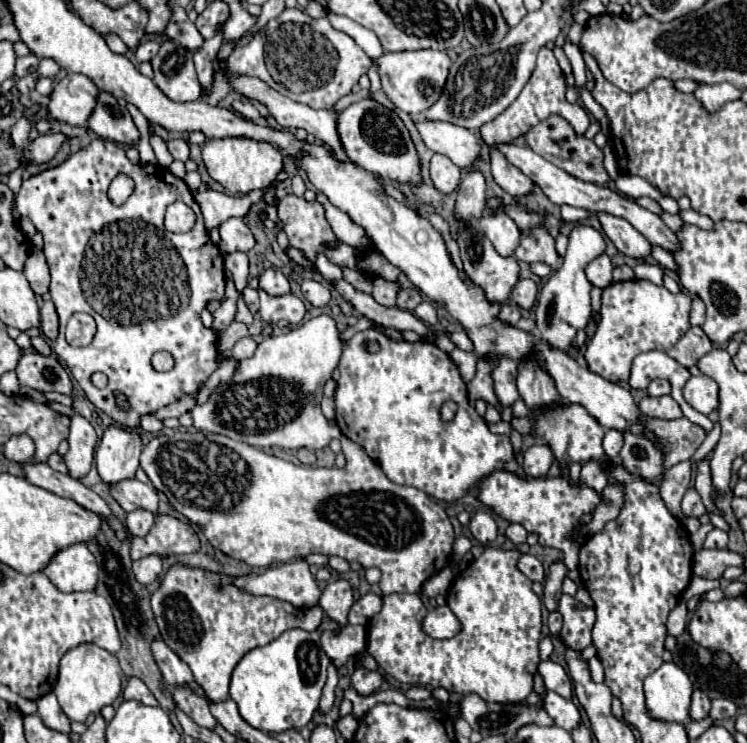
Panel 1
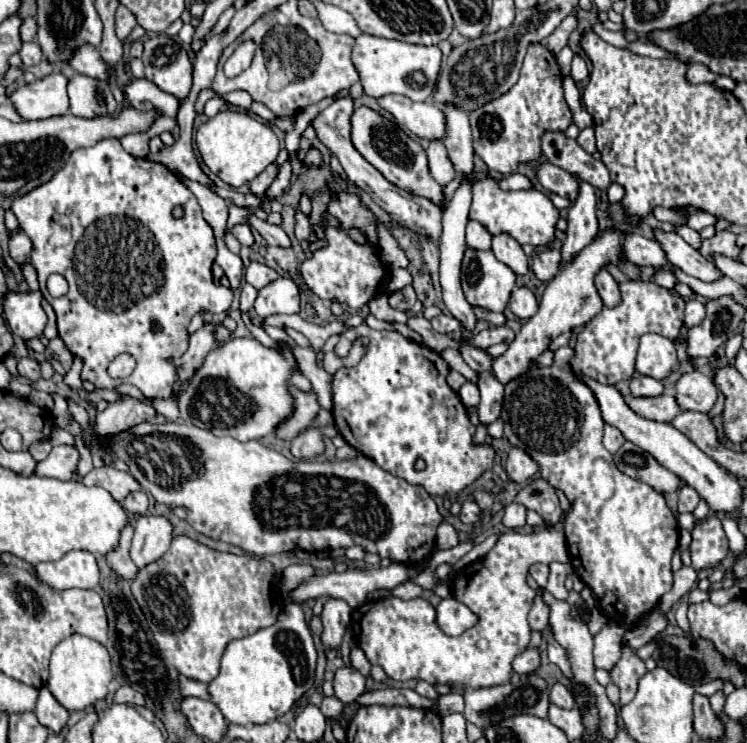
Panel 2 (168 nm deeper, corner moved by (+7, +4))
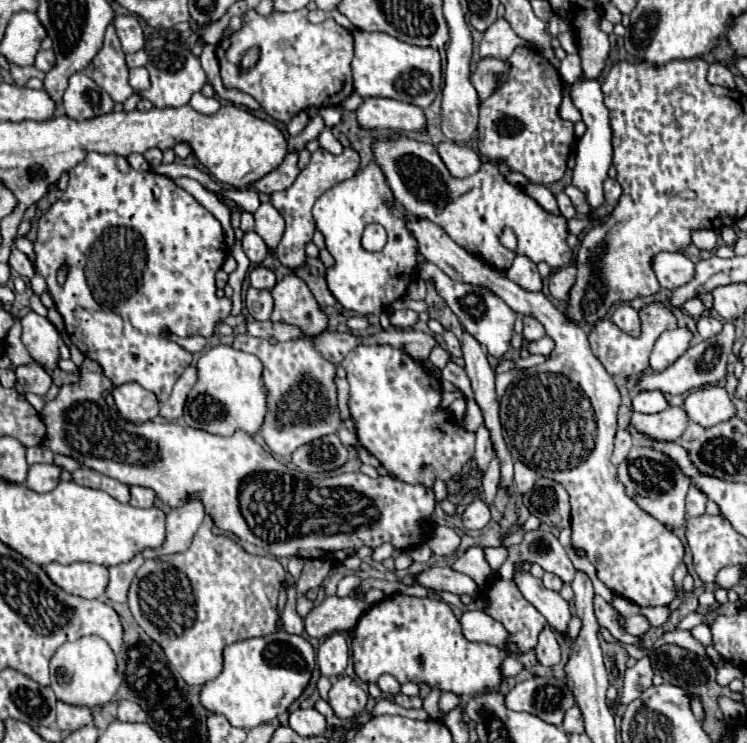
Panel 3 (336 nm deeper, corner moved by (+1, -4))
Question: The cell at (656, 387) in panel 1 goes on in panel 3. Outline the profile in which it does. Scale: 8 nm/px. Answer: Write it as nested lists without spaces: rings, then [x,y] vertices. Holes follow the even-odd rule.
[[[638,391],[632,395],[632,405],[634,405],[634,411],[640,411],[640,413],[658,413],[668,407],[662,391]]]

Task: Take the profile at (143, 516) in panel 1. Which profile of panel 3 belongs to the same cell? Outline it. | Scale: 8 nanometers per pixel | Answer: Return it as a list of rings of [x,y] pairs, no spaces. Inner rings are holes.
[[[130,487],[130,493],[132,493],[132,499],[130,499],[130,505],[132,507],[152,507],[154,505],[154,491],[150,489],[144,489],[144,487]]]

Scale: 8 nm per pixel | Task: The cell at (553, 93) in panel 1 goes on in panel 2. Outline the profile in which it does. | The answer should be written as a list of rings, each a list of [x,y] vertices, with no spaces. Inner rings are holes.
[[[534,43],[528,47],[518,83],[500,99],[476,107],[470,113],[474,153],[492,169],[502,175],[514,173],[519,163],[530,163],[542,154],[540,139],[544,131],[562,131],[572,125],[572,113],[564,101],[562,75],[554,53],[544,45]]]

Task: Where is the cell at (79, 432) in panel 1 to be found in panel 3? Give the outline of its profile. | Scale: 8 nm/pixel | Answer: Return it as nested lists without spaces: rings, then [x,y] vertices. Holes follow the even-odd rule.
[[[56,463],[32,465],[28,469],[26,483],[36,493],[48,493],[48,491],[54,491],[56,485],[60,483],[60,473],[62,473],[62,467],[58,467]]]

